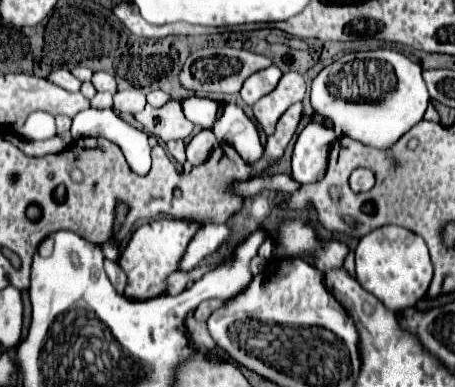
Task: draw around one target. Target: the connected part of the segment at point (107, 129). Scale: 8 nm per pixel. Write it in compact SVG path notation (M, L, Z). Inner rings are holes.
M88 108L78 112L72 120L70 134L72 134L72 140L86 138L86 136L94 136L94 138L102 136L120 146L120 150L128 160L128 166L136 174L144 176L150 170L148 134L124 122L120 116L114 114L112 108L106 108L106 110Z

